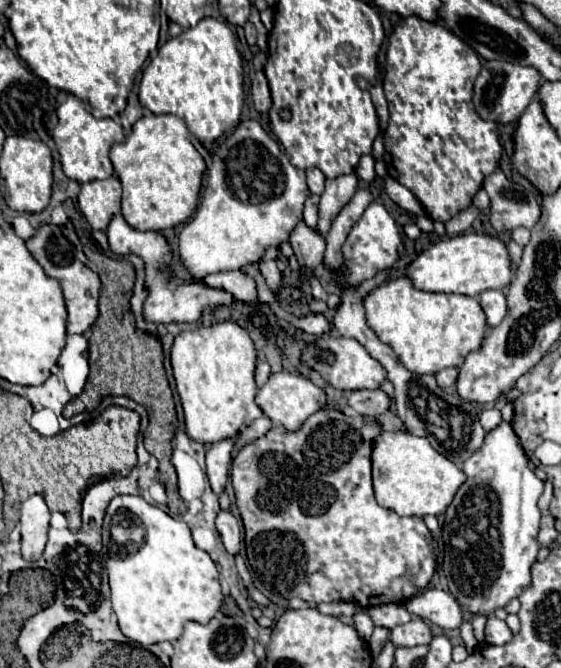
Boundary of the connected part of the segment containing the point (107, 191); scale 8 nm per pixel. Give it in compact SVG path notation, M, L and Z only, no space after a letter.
M110 176L106 180L92 180L88 184L82 184L78 206L92 228L106 230L110 218L120 212L120 196L122 188L118 178Z

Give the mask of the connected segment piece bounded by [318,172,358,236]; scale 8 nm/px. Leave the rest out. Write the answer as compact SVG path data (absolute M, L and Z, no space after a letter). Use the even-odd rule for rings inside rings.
M356 172L326 180L326 190L320 196L320 220L318 220L318 228L322 236L328 234L332 220L342 210L342 206L354 196L356 190L358 190Z

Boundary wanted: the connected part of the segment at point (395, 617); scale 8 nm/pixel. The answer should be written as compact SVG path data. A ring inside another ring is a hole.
M400 604L372 606L372 608L368 608L368 614L370 614L374 626L384 626L388 630L398 626L402 620L408 620L408 612Z

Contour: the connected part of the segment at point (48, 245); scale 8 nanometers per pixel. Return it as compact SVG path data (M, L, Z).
M44 224L36 234L26 242L34 260L44 268L44 272L56 278L62 286L66 308L68 308L68 334L84 334L98 318L98 296L100 296L100 278L86 266L86 256L82 244L78 242L72 228L58 228L54 224Z

